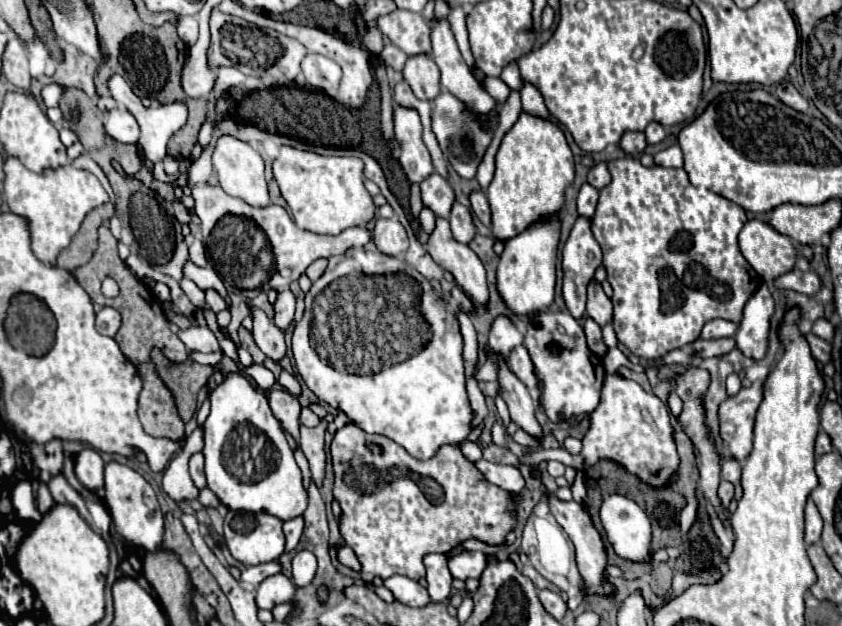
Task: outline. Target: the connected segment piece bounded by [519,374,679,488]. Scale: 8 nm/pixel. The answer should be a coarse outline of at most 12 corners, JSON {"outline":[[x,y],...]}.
{"outline":[[607,374],[581,454],[520,457],[583,470],[609,458],[653,488],[679,456],[669,408]]}

